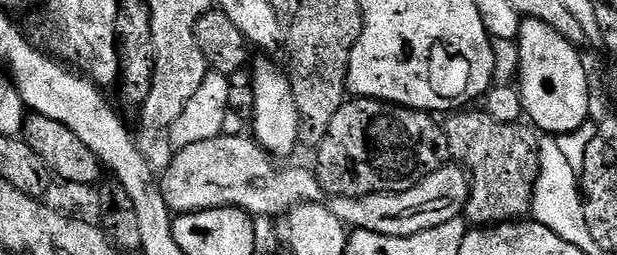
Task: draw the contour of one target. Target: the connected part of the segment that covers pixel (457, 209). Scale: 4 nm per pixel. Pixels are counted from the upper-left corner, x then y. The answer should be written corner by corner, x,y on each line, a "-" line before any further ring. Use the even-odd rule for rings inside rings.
445,164
438,168
428,178
424,178
408,191
394,194
374,194
364,197
333,197
328,204
330,211
338,217
347,227
353,229
366,229
372,233
380,233
388,237
412,237
418,233
434,232
452,220
465,213
467,198
470,197
470,180
466,170
458,164

